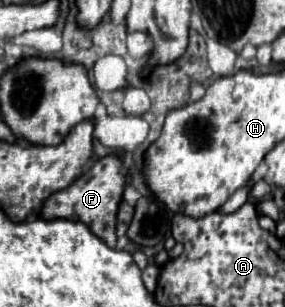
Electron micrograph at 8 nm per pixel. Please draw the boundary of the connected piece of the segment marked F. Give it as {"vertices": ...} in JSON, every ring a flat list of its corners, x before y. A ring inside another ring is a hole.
{"vertices":[[115,155,97,159,67,189,53,193,45,201,39,217,45,217,47,221,51,221,53,217,75,217,77,215,77,219,85,221,85,225,89,225,89,229,93,229,93,233,97,233,97,237,101,237,101,241,105,241,105,245,115,247,115,241,117,241,115,215,117,215,117,205,121,201,121,193,125,187,125,177,121,177,119,167,121,167,121,159,117,159]]}

